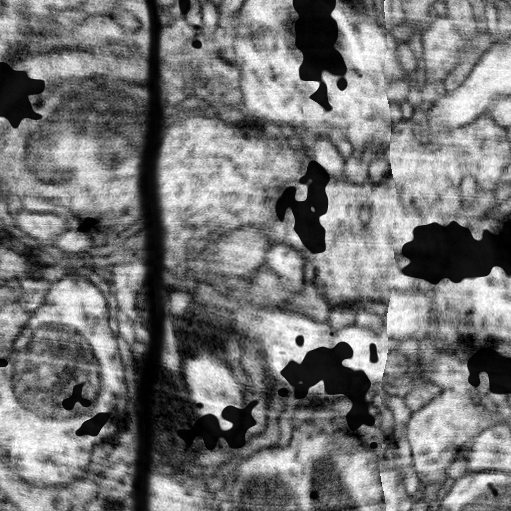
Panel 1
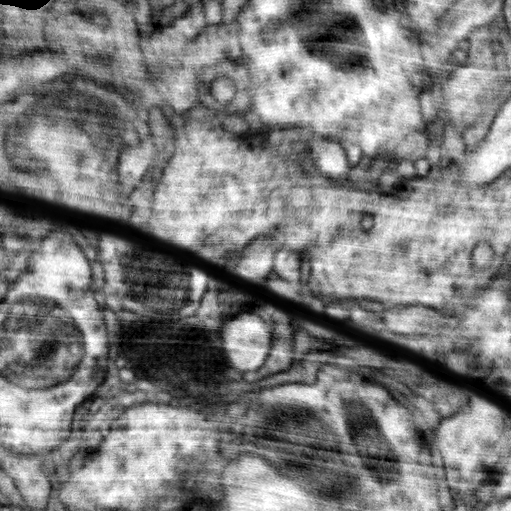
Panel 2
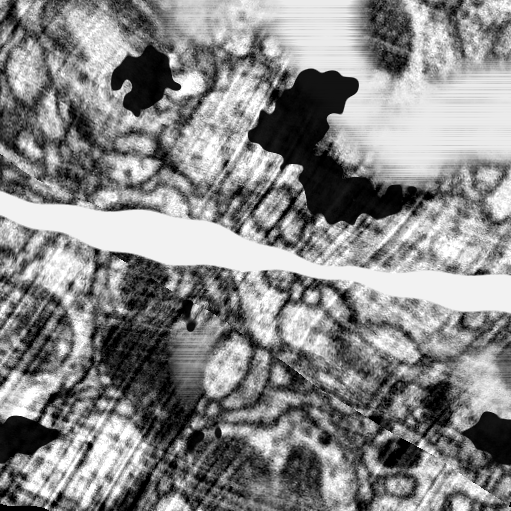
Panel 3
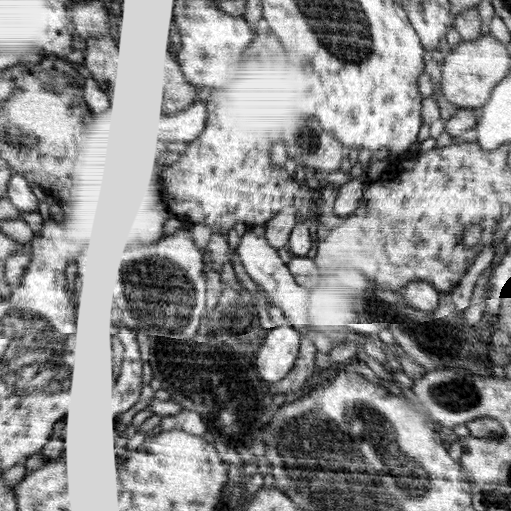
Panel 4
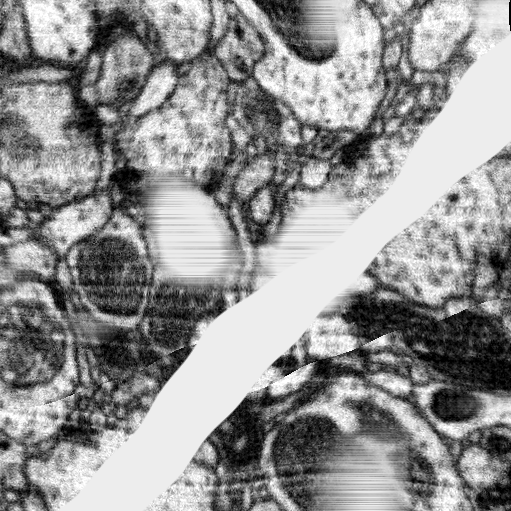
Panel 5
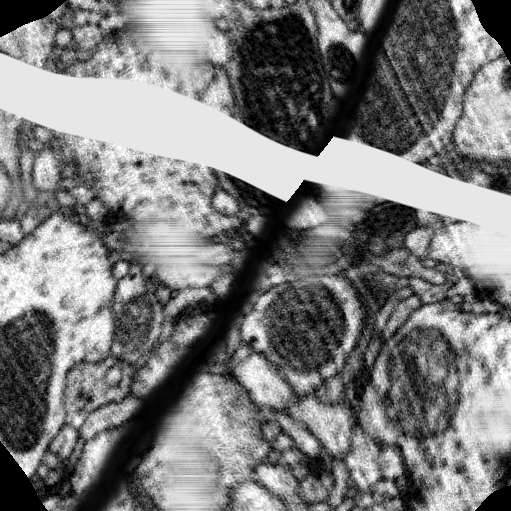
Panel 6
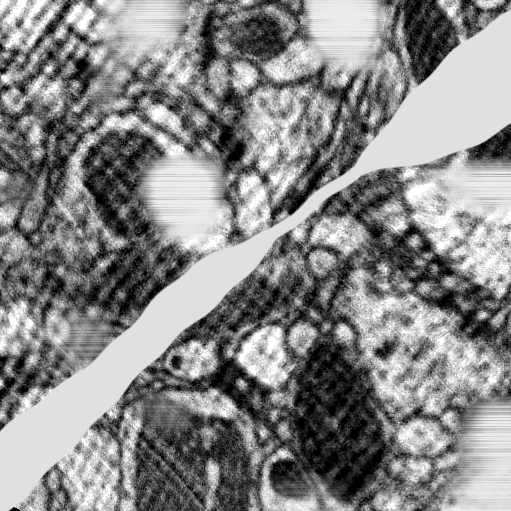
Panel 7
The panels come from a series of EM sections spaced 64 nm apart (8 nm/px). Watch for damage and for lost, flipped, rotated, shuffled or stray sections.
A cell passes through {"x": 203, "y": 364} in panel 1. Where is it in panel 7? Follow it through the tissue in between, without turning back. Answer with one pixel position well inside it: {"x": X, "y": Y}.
{"x": 197, "y": 359}

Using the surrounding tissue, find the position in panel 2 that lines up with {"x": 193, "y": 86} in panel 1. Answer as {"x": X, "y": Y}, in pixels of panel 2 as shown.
{"x": 197, "y": 92}

